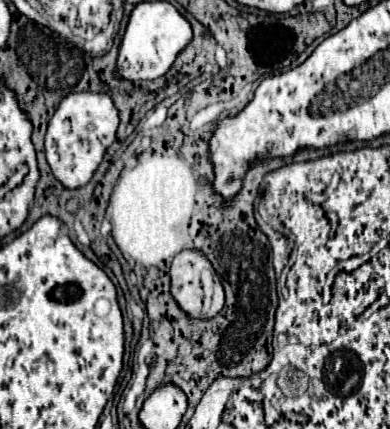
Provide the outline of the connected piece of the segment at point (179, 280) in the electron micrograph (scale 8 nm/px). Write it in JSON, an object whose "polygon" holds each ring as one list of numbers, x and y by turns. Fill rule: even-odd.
{"polygon":[[182,250,172,262,170,276,172,296,182,306,182,310,186,310,192,318,212,318,214,314,218,314,224,302,224,290,218,282,218,276,214,274,214,268,210,266,210,262,206,262,206,258,202,258,202,254,194,250]]}

